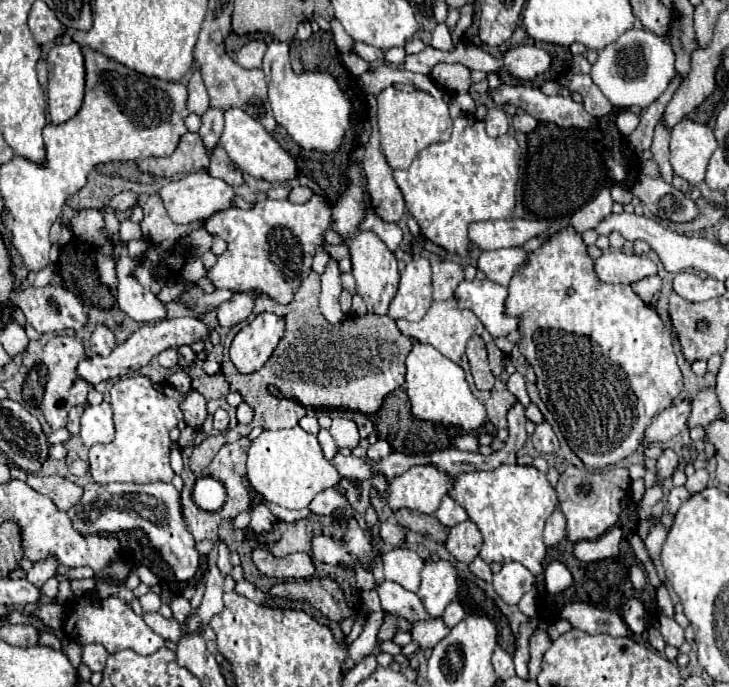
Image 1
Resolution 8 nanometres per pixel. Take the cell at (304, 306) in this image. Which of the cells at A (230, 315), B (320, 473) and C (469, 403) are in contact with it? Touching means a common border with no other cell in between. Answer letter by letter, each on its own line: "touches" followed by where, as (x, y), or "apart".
A: touches (248, 316)
B: touches (281, 428)
C: touches (405, 364)

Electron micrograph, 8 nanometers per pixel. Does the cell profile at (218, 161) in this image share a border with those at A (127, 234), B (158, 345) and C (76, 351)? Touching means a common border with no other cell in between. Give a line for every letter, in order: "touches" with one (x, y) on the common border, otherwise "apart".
A: apart
B: apart
C: apart

